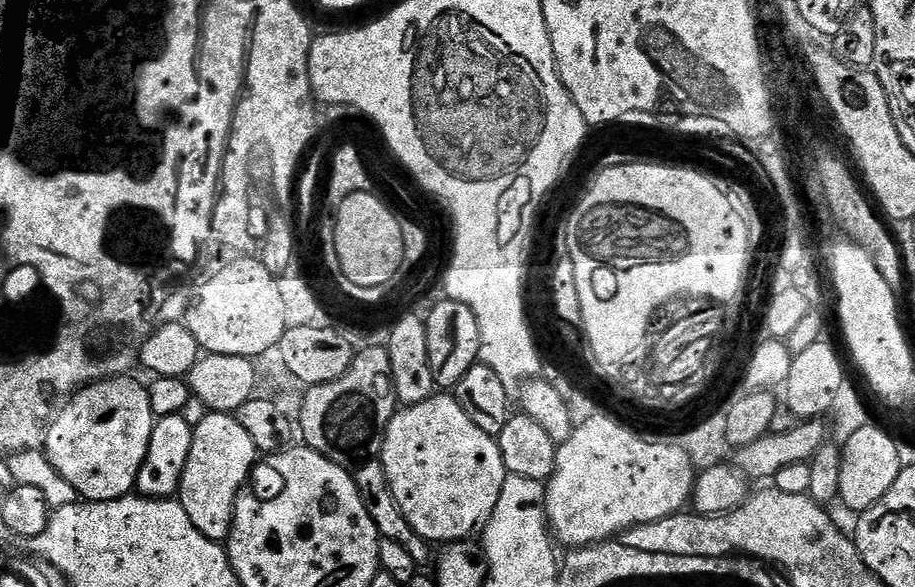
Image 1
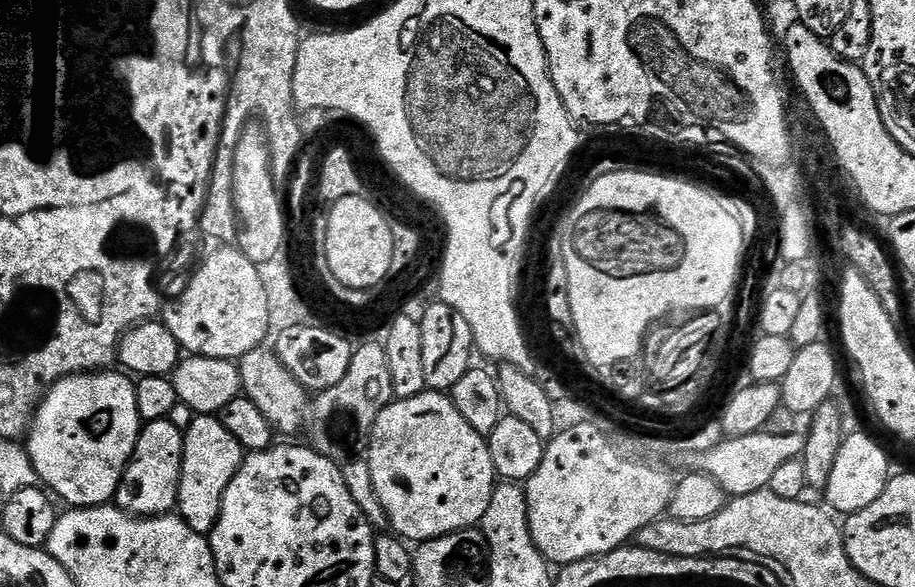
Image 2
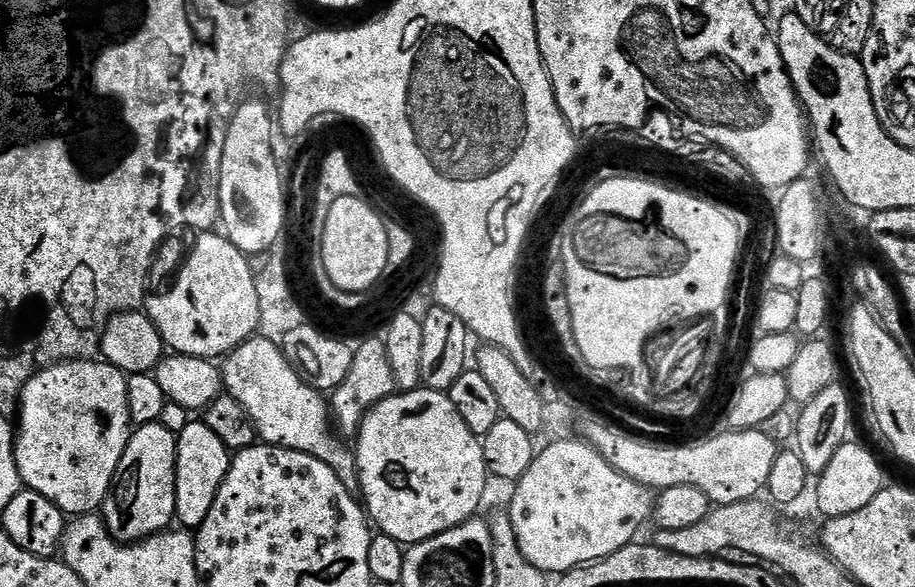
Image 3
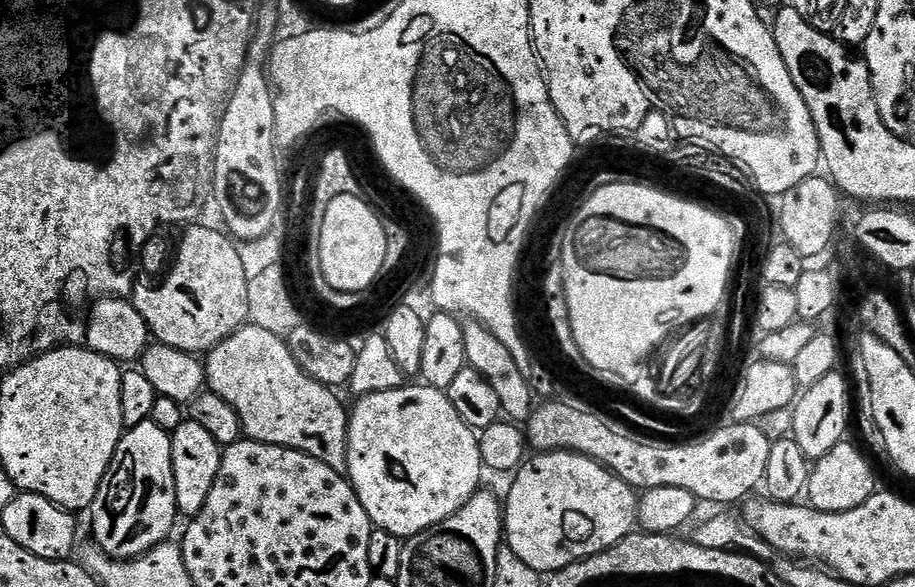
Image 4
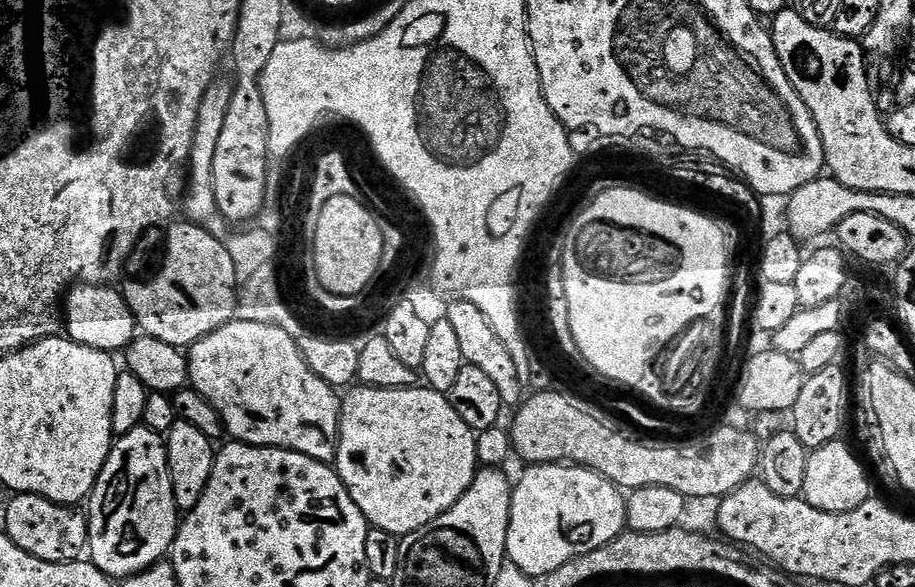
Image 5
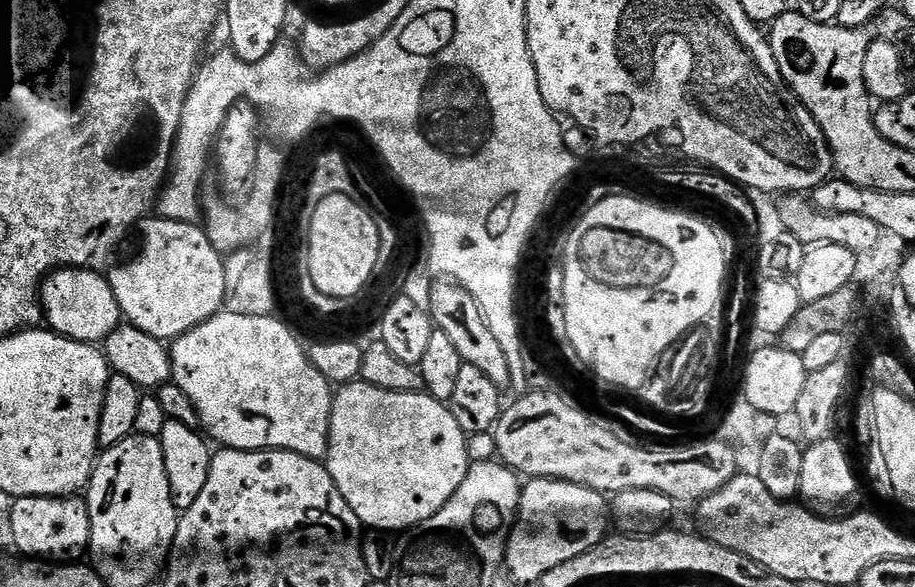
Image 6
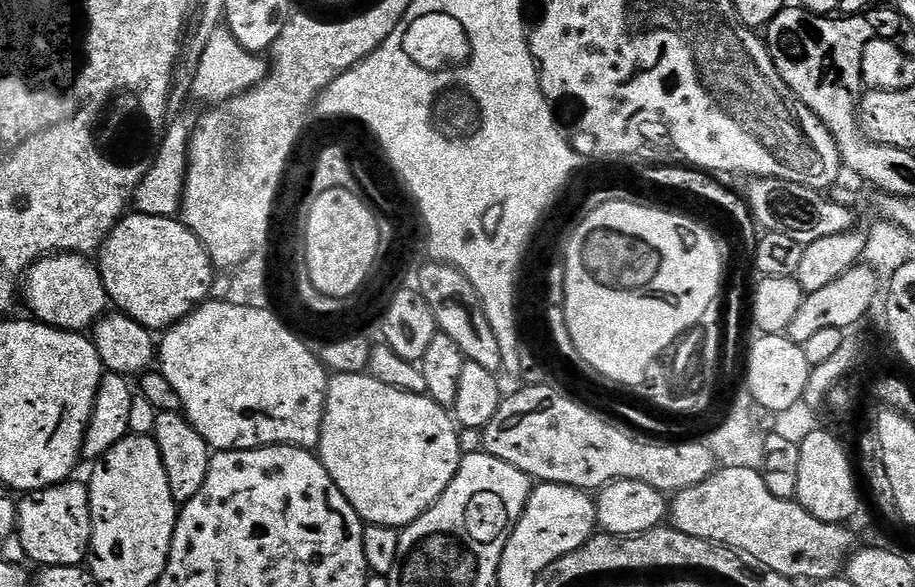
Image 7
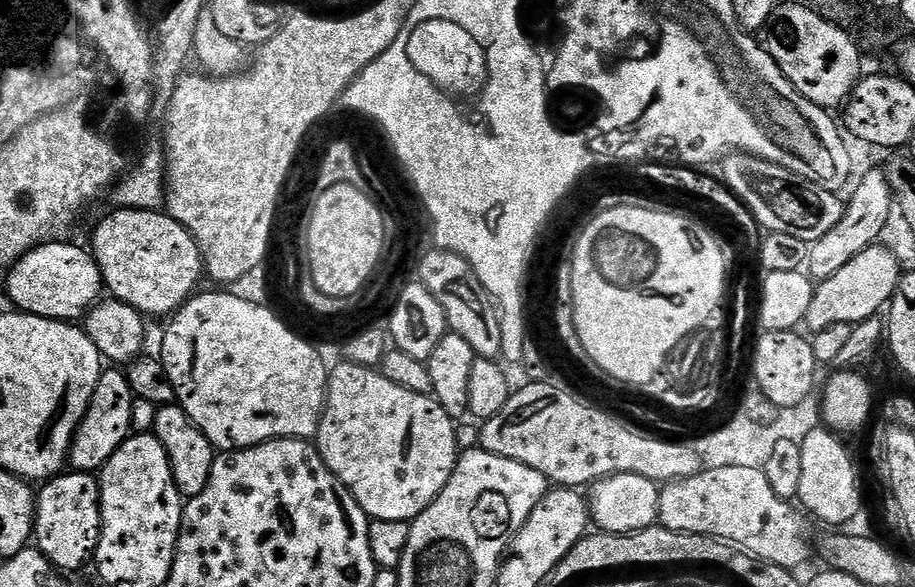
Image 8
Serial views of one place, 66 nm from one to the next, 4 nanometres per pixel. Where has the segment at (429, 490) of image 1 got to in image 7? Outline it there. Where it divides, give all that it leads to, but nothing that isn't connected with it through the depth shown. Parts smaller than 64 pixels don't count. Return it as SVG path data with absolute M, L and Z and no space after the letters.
M367 371L338 372L328 381L318 455L326 466L330 478L338 486L338 490L342 490L342 494L348 499L350 506L354 506L354 510L359 514L365 525L377 524L378 526L390 526L397 530L403 530L416 521L447 490L450 482L456 476L461 458L458 425L450 415L449 409L443 404L435 404L431 396L427 394L419 396L418 394L403 392L394 386L386 386L386 382L378 382L378 378L369 376Z

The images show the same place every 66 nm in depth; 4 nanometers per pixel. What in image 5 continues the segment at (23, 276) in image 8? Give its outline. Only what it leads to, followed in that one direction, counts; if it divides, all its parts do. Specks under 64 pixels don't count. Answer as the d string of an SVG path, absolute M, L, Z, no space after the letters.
M77 283L67 289L62 308L66 313L67 339L78 342L82 346L119 354L119 352L123 353L138 335L136 319L119 287Z

